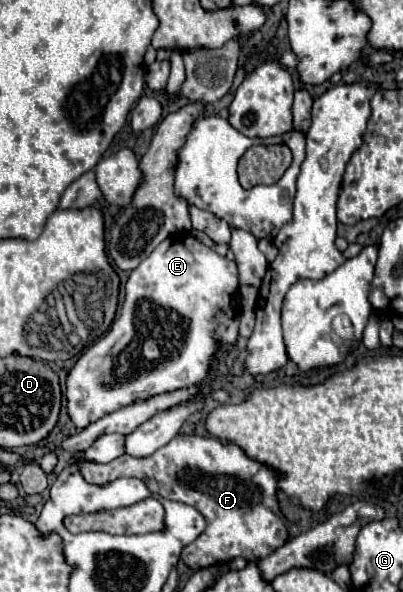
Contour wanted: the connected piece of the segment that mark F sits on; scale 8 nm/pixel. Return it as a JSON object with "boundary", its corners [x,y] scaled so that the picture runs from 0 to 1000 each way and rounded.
{"boundary":[[[442,733],[362,774],[303,767],[268,784],[203,777],[199,797],[228,818],[263,818],[268,811],[333,804],[357,811],[377,834],[481,855],[511,878],[511,895],[452,929],[452,946],[481,963],[571,949],[591,939],[645,946],[695,926],[715,909],[705,882],[685,872],[685,797],[615,774],[586,750],[556,750],[526,736]]]}

